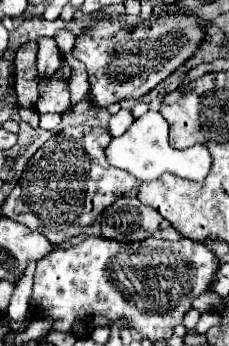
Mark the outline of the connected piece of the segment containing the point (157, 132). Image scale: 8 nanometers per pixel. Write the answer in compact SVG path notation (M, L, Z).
M148 110L122 136L112 138L112 142L106 148L108 162L120 170L130 172L132 176L136 176L142 182L152 182L152 180L160 178L164 172L172 172L180 178L202 180L210 172L210 164L212 164L212 156L210 156L208 148L204 148L200 144L200 146L186 148L186 150L174 150L168 144L168 128L170 126L160 112Z

